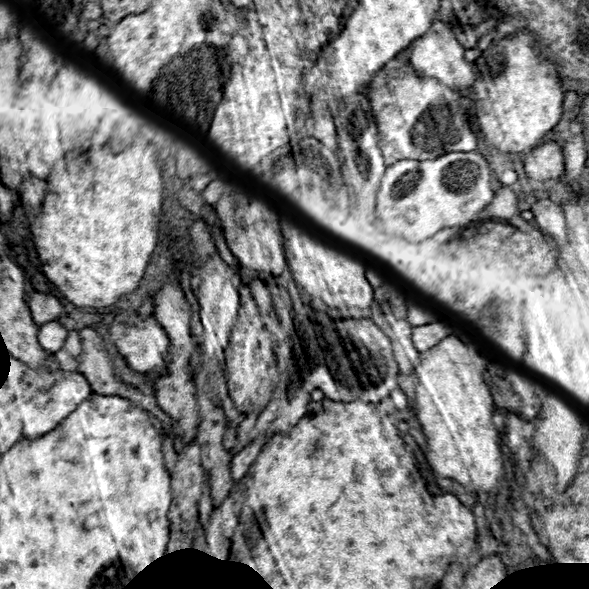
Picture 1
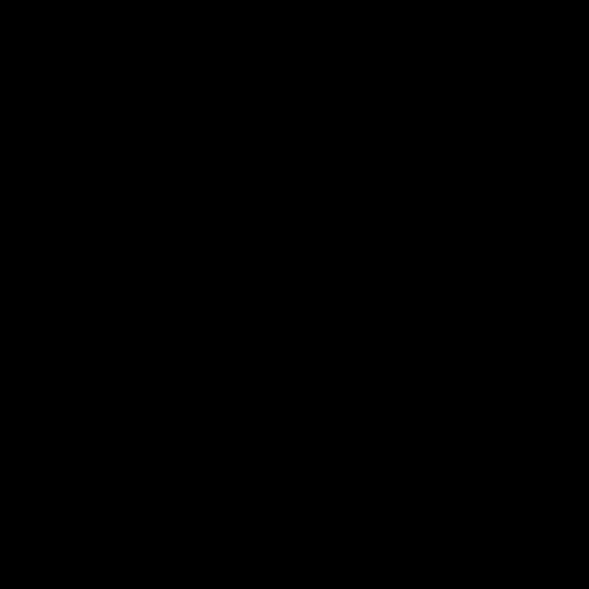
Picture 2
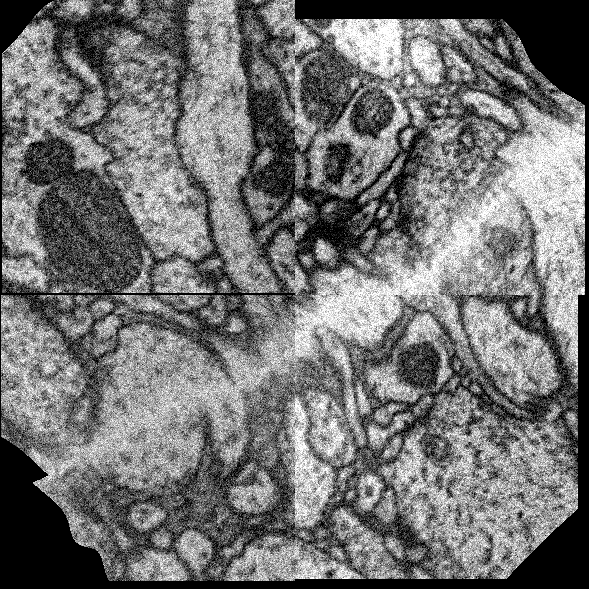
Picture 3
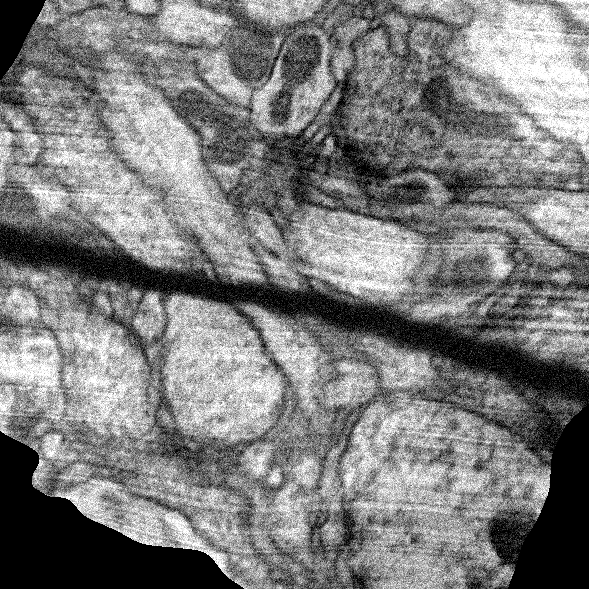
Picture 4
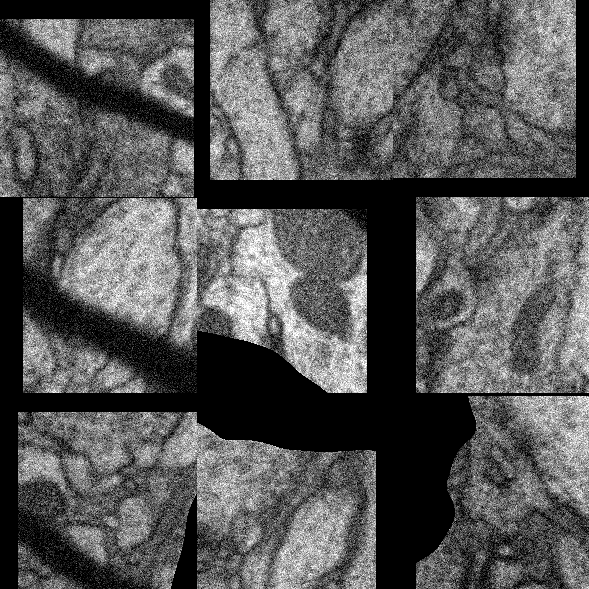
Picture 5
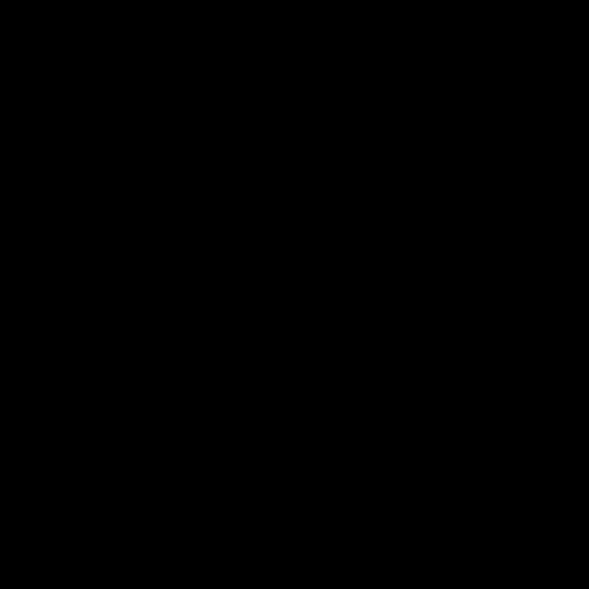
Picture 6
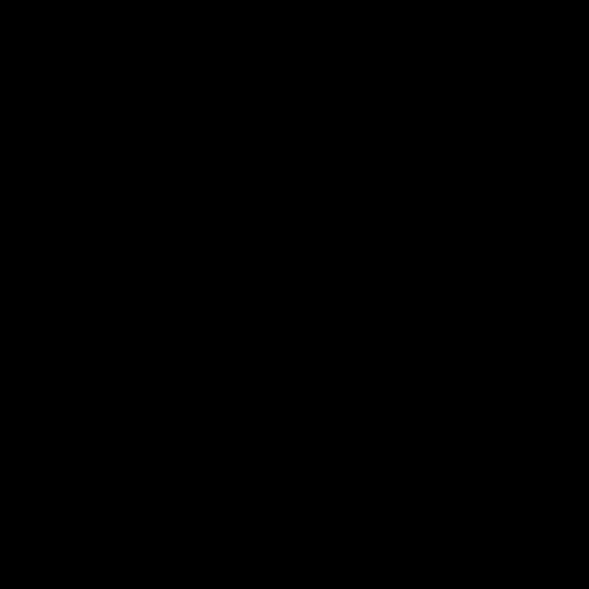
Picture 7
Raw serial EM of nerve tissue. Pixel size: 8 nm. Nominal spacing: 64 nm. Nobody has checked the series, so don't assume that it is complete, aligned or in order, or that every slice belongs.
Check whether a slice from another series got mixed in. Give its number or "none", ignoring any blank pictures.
none

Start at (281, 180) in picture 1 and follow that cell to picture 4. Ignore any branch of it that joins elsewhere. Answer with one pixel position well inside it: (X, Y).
(227, 153)

